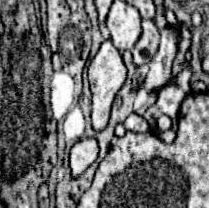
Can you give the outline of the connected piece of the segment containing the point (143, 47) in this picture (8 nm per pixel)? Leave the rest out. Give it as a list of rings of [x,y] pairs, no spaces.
[[[144,19],[142,21],[142,35],[132,49],[132,61],[136,67],[146,65],[154,57],[154,53],[158,49],[158,39],[160,39],[160,33],[158,33],[158,27],[154,25],[154,21]]]

